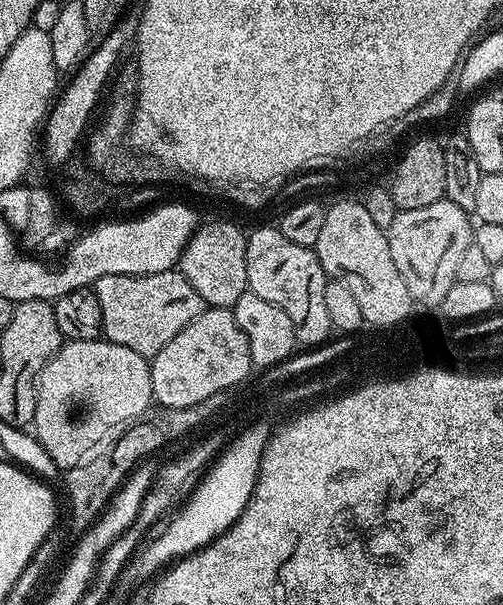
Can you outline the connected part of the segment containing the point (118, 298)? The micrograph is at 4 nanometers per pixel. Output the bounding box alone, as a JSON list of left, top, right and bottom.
[93,268,204,360]

